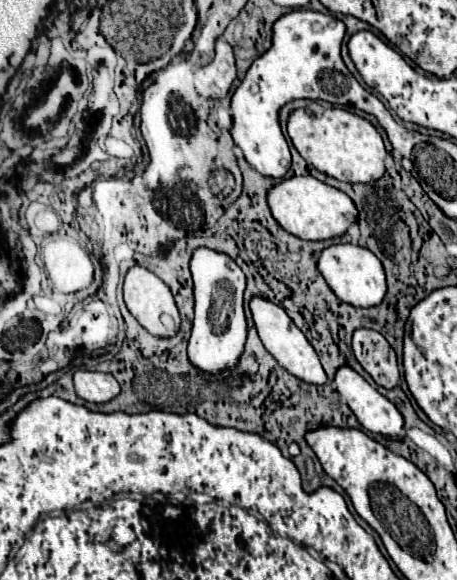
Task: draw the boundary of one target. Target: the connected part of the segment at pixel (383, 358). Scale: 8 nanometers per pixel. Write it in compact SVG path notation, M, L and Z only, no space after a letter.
M355 329L353 353L361 367L373 377L373 381L385 389L393 389L399 381L399 365L393 347L387 339L373 329Z

